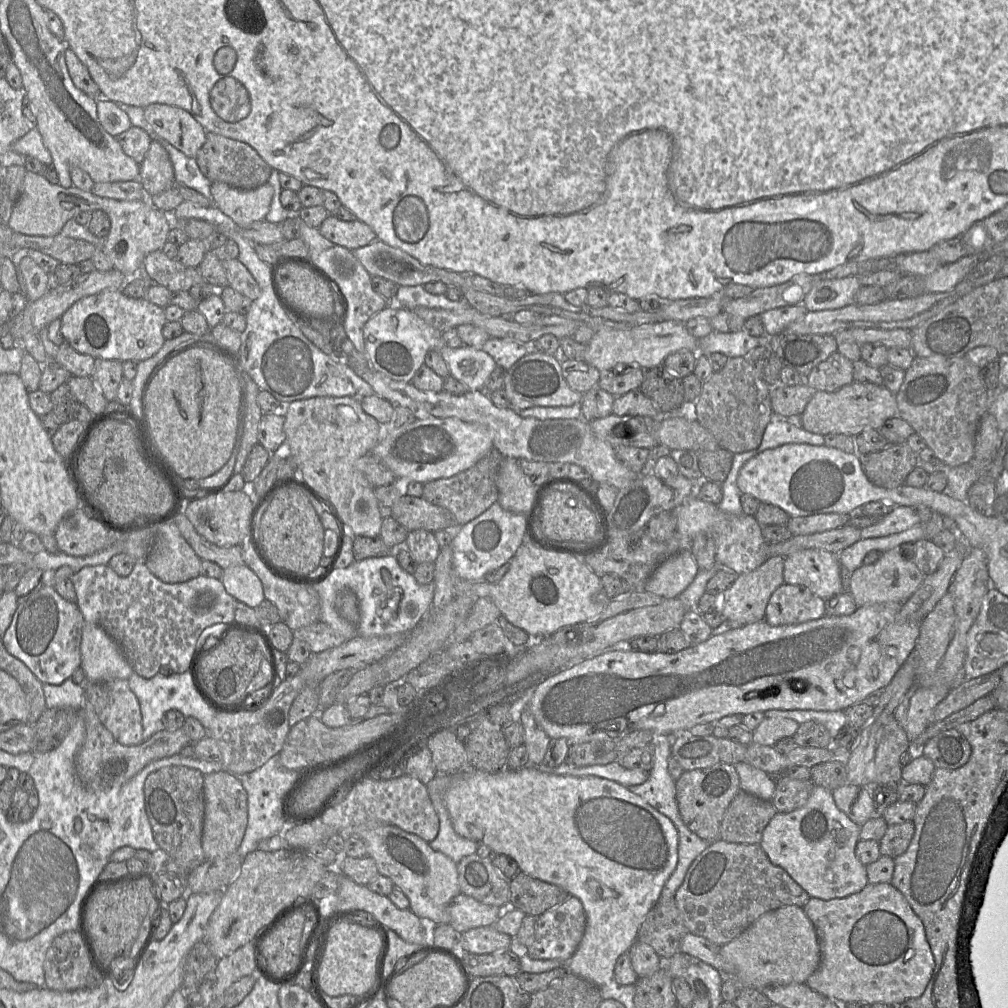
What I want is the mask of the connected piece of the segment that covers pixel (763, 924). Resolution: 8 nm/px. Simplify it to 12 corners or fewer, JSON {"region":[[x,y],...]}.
{"region":[[796,905],[764,913],[720,953],[741,987],[806,983],[821,957]]}

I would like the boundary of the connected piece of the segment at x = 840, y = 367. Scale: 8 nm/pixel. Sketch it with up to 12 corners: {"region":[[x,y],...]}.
{"region":[[838,352],[804,380],[834,392],[852,382],[853,362]]}

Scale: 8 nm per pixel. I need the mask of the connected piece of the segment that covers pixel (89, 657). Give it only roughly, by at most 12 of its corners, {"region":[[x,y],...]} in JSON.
{"region":[[85,620],[80,668],[88,682],[134,673],[117,642]]}

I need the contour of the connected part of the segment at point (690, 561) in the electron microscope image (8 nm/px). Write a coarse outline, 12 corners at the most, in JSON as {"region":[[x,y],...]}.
{"region":[[689,551],[663,561],[644,590],[678,597],[695,579]]}

